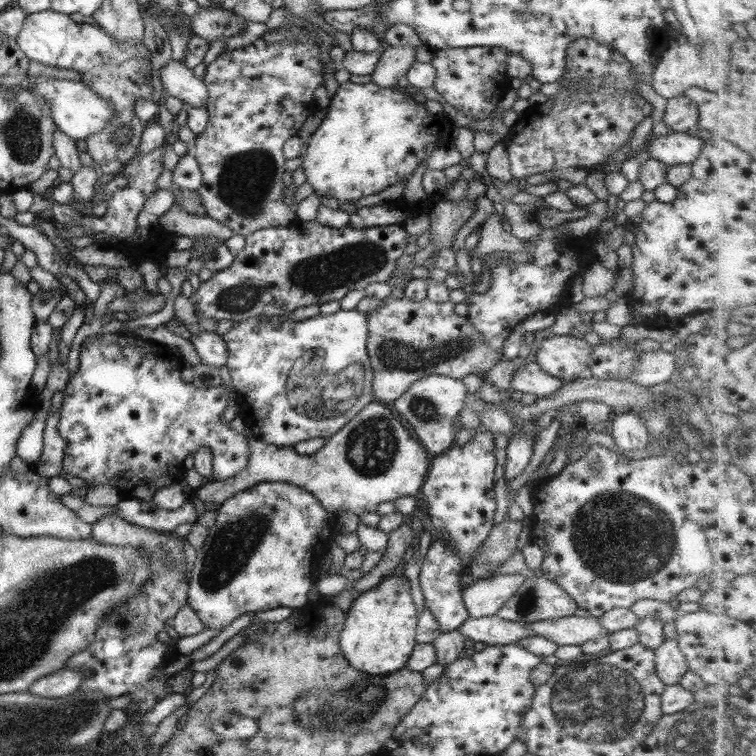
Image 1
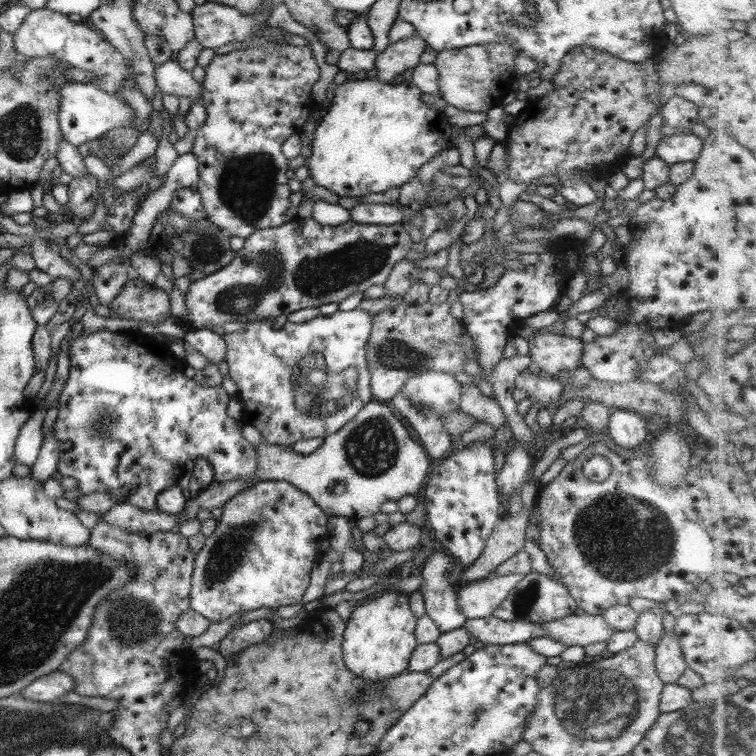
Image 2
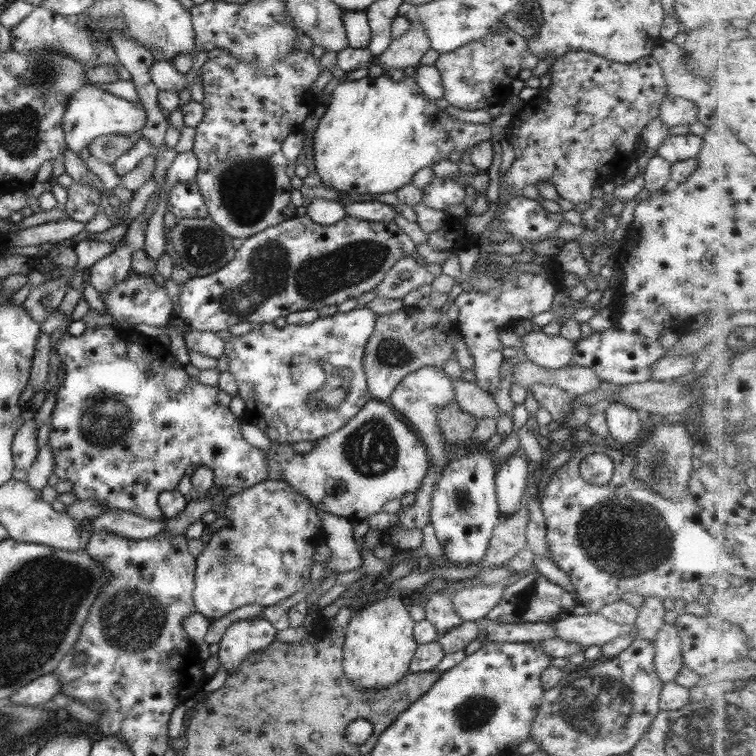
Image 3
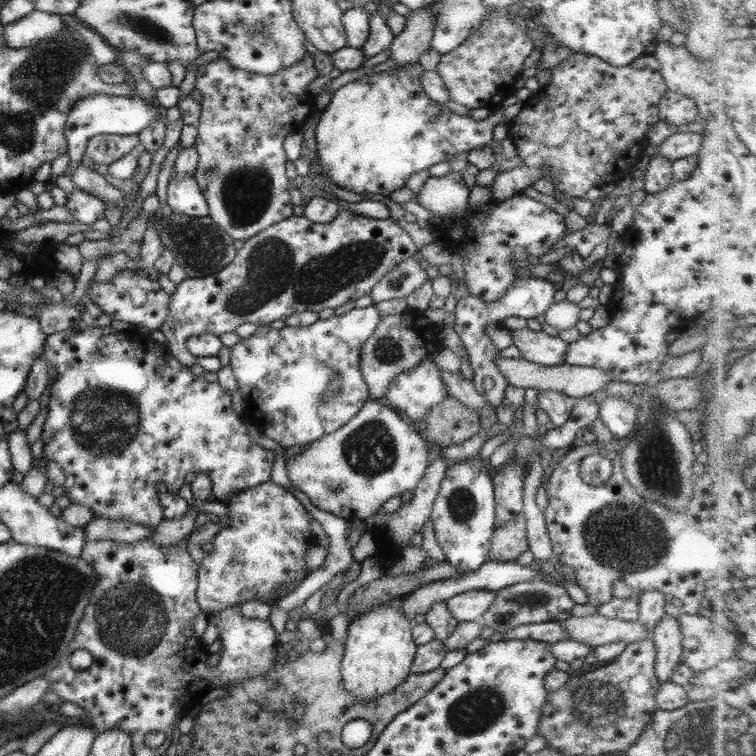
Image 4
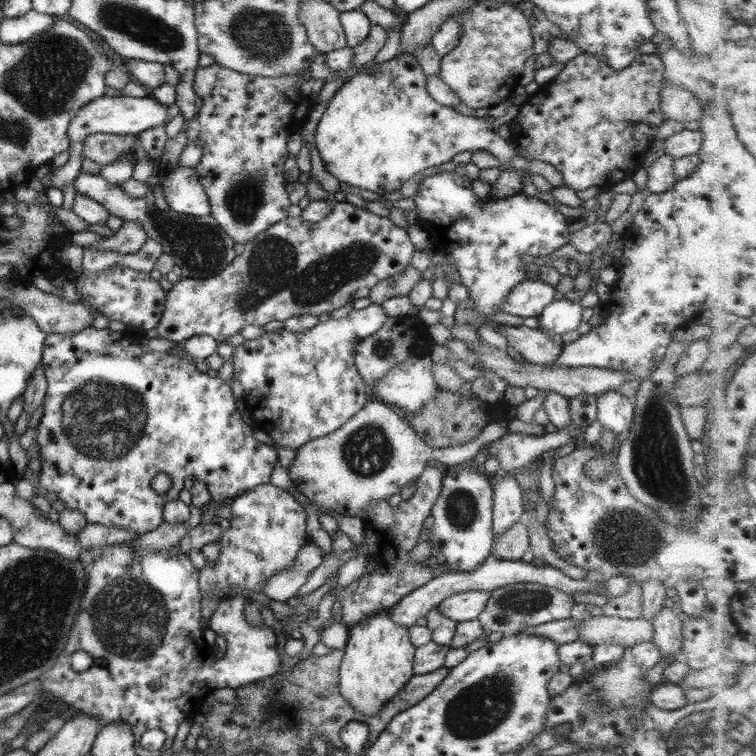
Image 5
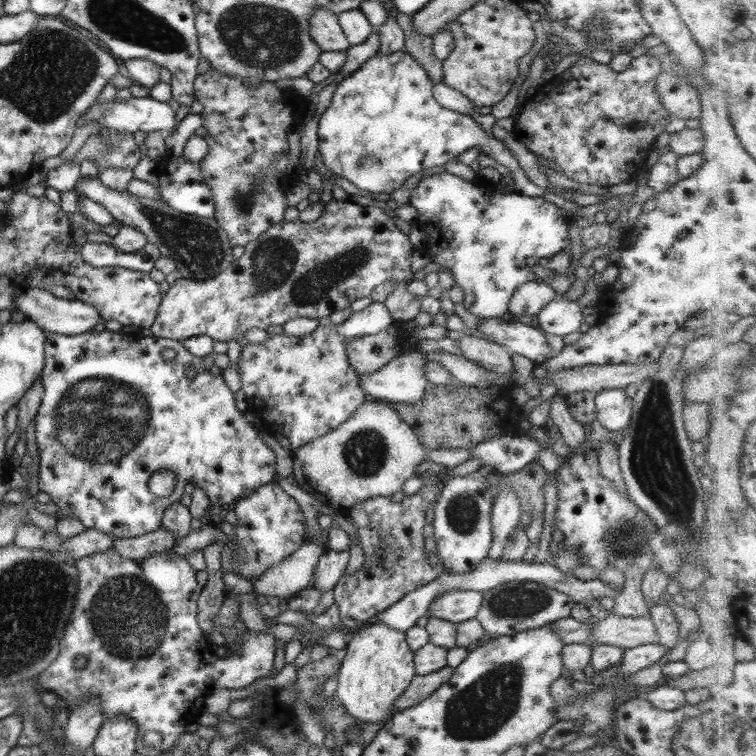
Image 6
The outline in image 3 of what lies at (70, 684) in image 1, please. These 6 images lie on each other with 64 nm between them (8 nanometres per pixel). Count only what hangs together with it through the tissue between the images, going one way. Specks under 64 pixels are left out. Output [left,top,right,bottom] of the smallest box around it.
[7,673,59,707]

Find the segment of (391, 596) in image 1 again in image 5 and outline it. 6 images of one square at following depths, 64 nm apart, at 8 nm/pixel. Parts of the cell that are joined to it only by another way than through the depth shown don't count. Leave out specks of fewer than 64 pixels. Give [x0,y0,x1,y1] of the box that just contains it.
[337,611,414,715]

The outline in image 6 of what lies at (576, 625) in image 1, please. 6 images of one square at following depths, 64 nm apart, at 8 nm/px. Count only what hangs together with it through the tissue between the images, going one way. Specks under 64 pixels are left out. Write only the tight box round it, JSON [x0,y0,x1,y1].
[589,615,657,649]

